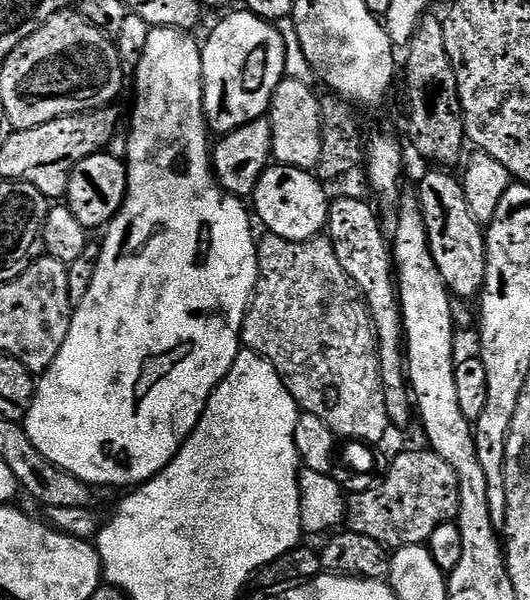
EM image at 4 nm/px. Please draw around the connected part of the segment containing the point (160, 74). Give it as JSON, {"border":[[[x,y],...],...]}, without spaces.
{"border":[[[154,27],[151,29],[149,38],[146,40],[145,50],[142,51],[142,56],[139,59],[138,66],[134,69],[133,76],[135,76],[135,100],[133,102],[133,110],[131,112],[131,122],[129,124],[129,136],[131,141],[127,144],[127,156],[125,155],[125,163],[127,165],[127,188],[126,198],[123,200],[122,206],[119,208],[119,212],[114,216],[106,228],[104,229],[103,242],[101,244],[101,250],[93,270],[93,276],[91,282],[85,292],[85,296],[82,298],[80,304],[76,305],[70,322],[69,334],[66,335],[65,342],[62,343],[61,350],[58,351],[57,358],[47,368],[47,371],[42,373],[38,384],[36,385],[35,396],[33,401],[26,409],[25,418],[23,418],[24,435],[27,435],[34,448],[41,453],[45,459],[53,465],[58,466],[67,473],[73,474],[84,484],[97,488],[97,486],[129,486],[128,488],[135,488],[133,492],[136,496],[143,496],[143,489],[139,485],[147,483],[152,477],[156,476],[160,470],[174,458],[176,453],[179,452],[182,445],[185,443],[185,439],[191,435],[191,432],[199,424],[199,420],[204,412],[204,407],[207,404],[207,399],[215,391],[217,385],[223,381],[227,376],[229,370],[233,366],[233,362],[239,356],[242,347],[242,328],[244,318],[247,316],[247,311],[250,308],[250,304],[254,299],[256,282],[259,280],[259,255],[258,255],[258,243],[255,237],[253,238],[253,230],[251,228],[251,220],[253,224],[253,218],[250,209],[245,208],[244,204],[235,196],[231,196],[232,193],[226,192],[226,189],[222,188],[220,183],[216,179],[214,169],[212,167],[212,157],[209,151],[209,144],[207,148],[207,124],[205,119],[205,107],[203,104],[204,90],[202,86],[202,56],[201,46],[199,42],[195,42],[191,39],[191,36],[184,31],[179,31],[169,27]]]}

